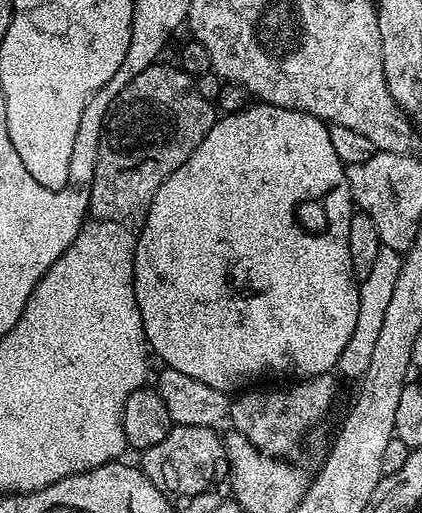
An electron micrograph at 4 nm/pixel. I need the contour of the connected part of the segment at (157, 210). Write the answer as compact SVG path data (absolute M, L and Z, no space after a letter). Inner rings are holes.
M254 103L240 110L239 113L228 113L219 116L213 127L208 131L208 135L204 135L200 147L196 147L196 151L192 151L190 158L180 167L176 167L176 171L172 171L172 175L168 175L168 179L164 179L164 183L160 183L160 191L156 191L148 215L136 233L134 243L134 290L136 291L136 303L140 307L140 315L144 323L147 346L152 350L155 358L158 356L163 361L161 364L165 368L181 371L184 375L192 375L192 379L200 379L200 383L208 383L208 387L216 387L216 391L234 395L247 387L253 386L255 383L261 382L258 381L261 377L290 377L286 379L320 377L329 374L337 366L344 347L348 347L348 339L352 339L352 331L356 327L356 315L360 312L359 282L355 278L354 268L352 267L352 255L348 247L348 233L330 233L330 229L312 229L308 225L306 225L306 233L302 233L302 229L298 229L298 217L302 217L299 209L302 209L304 205L352 205L350 188L346 178L346 165L340 159L340 155L336 155L336 147L332 147L327 122L321 121L319 117L312 116L311 113L302 113L298 109L285 109L284 107L276 107L265 103Z

